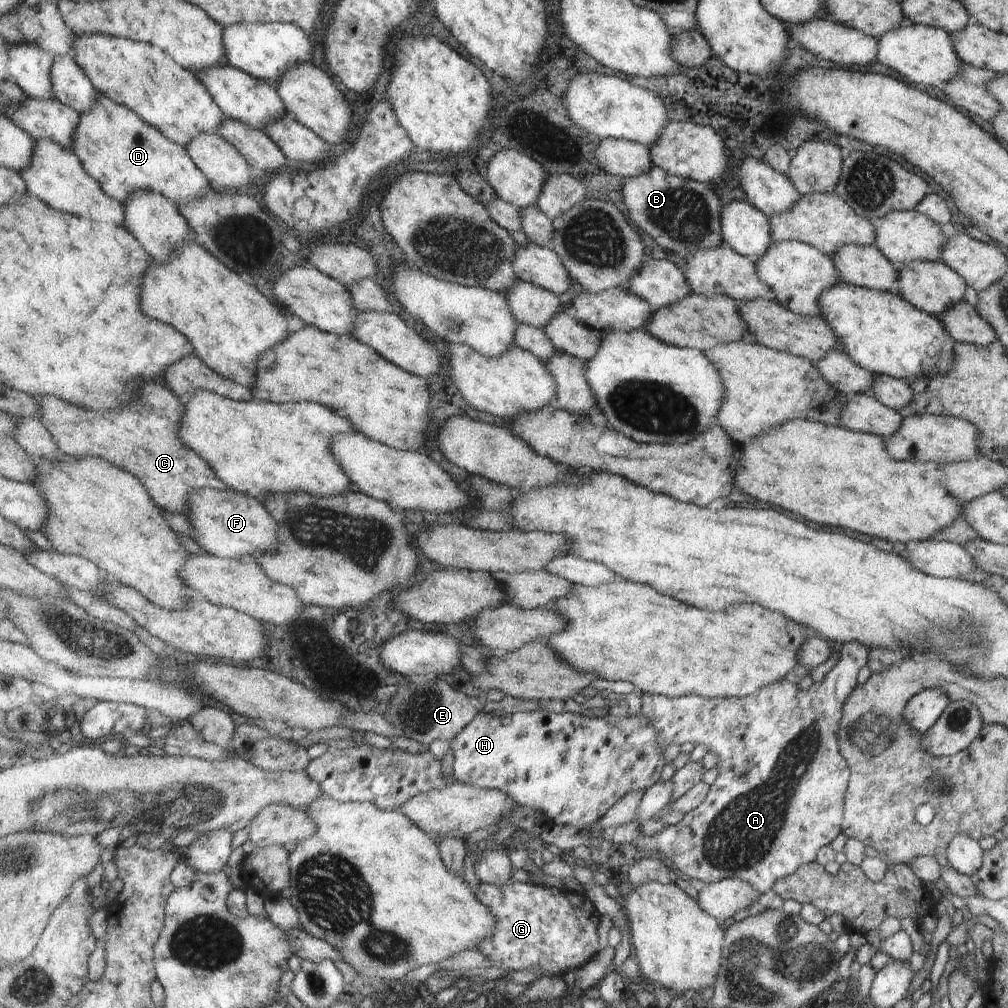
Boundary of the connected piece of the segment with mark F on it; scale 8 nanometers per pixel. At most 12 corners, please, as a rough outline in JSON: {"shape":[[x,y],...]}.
{"shape":[[229,489],[190,495],[194,542],[223,558],[274,551],[263,502]]}

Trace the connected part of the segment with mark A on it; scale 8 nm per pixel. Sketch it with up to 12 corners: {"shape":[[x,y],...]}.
{"shape":[[843,643],[805,690],[641,695],[658,743],[717,755],[703,801],[637,842],[757,896],[840,832]]}

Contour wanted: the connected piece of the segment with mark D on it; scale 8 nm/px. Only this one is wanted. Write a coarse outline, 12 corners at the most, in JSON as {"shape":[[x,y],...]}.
{"shape":[[103,93],[72,151],[122,203],[216,188],[184,146]]}

